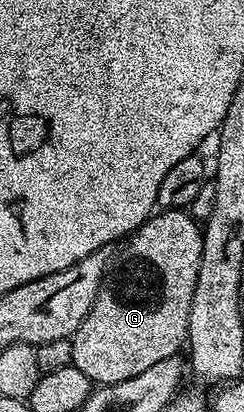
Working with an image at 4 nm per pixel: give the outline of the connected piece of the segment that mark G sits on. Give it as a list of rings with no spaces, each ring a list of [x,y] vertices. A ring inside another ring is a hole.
[[[162,210],[147,218],[125,239],[126,247],[119,258],[117,255],[116,269],[103,281],[88,316],[72,339],[72,365],[80,368],[91,383],[107,386],[120,380],[132,380],[132,376],[140,376],[140,372],[152,368],[159,360],[178,354],[181,346],[183,349],[192,292],[196,292],[196,276],[200,272],[202,232],[203,227],[186,210]]]

